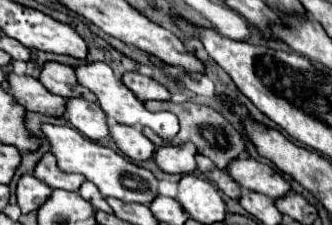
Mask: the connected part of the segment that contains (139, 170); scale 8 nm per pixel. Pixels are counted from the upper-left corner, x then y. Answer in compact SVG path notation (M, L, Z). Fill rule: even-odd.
M43 125L43 133L51 143L51 153L57 157L59 169L67 173L81 173L91 183L99 187L103 197L115 197L125 203L141 203L149 205L159 195L159 181L155 175L135 163L131 163L127 157L115 153L109 147L103 147L87 137L83 137L77 129L67 125Z

